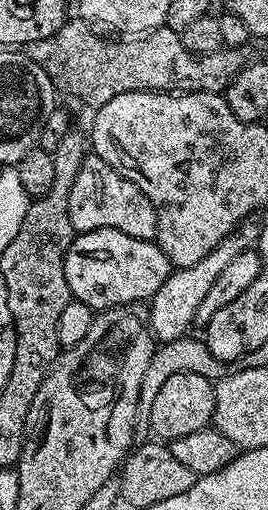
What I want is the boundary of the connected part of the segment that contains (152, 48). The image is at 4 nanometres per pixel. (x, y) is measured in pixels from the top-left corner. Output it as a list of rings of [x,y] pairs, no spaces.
[[[67,20],[59,28],[57,34],[52,34],[47,40],[32,42],[27,47],[29,58],[38,62],[62,91],[65,89],[67,93],[74,94],[79,101],[86,102],[90,108],[107,104],[107,100],[132,90],[156,90],[158,92],[206,90],[212,94],[219,94],[228,88],[229,81],[251,61],[248,49],[230,46],[222,46],[221,49],[210,54],[192,54],[187,52],[187,48],[183,48],[180,34],[168,28],[153,30],[150,34],[138,37],[136,40],[113,40],[117,42],[108,42],[107,39],[100,38],[99,35],[93,33],[97,32],[90,23]]]

